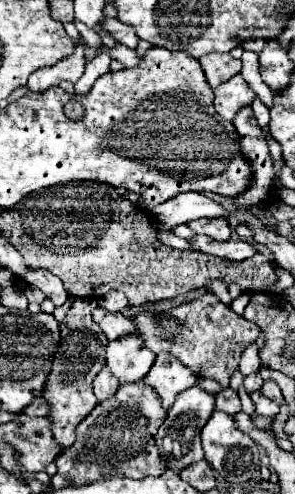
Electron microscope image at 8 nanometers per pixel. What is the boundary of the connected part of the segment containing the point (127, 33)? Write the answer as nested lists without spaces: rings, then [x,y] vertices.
[[[114,17],[102,21],[102,31],[110,33],[118,43],[122,43],[122,45],[126,45],[130,49],[134,49],[138,45],[138,35],[134,33],[134,27],[126,25],[126,23],[120,23]]]

